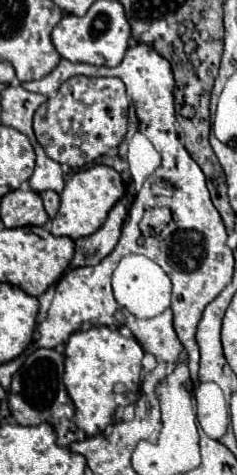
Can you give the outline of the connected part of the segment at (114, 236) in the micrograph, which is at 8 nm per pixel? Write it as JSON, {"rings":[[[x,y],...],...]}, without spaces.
{"rings":[[[125,191],[125,195],[117,201],[117,205],[109,211],[101,229],[89,237],[81,237],[75,241],[75,257],[71,267],[99,263],[105,255],[109,255],[109,251],[113,251],[121,235],[123,221],[127,217],[127,205],[129,205],[129,193]]]}

